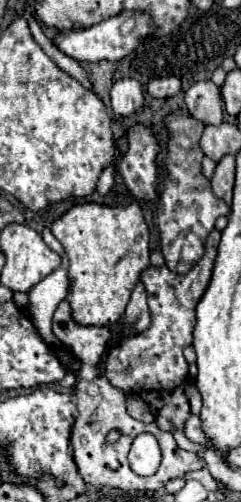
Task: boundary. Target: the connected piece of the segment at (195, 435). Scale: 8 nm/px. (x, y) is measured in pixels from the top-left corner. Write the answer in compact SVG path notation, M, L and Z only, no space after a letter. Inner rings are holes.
M190 414L188 422L184 424L184 434L186 434L186 438L192 440L192 442L198 442L198 444L206 444L206 442L208 442L208 438L206 438L204 432L202 432L200 418L194 416L194 414Z

